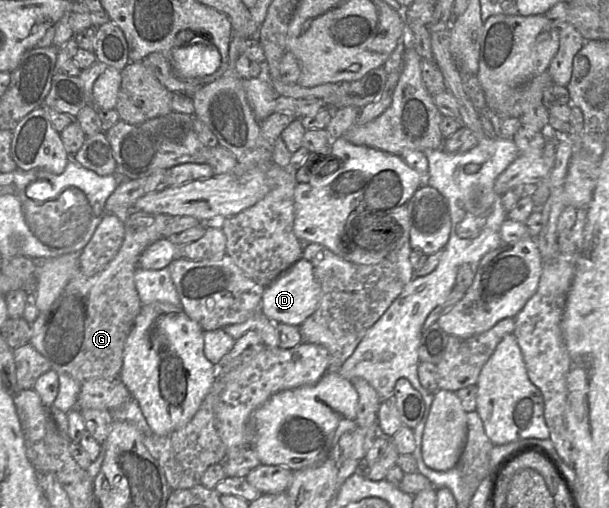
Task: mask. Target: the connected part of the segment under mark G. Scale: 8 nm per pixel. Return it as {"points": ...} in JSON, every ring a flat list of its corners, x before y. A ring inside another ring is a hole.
{"points":[[130,211,124,217,122,245,113,259,90,277,78,270,51,307,33,321,29,343,49,361,52,370,71,376,80,385,89,379,119,377,125,342,142,307,134,284,140,255,152,243,199,224,189,216]]}

